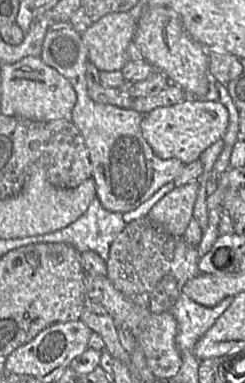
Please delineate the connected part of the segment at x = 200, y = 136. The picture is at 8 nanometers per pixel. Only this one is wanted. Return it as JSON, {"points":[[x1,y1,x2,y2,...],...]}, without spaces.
{"points":[[187,97,178,104,157,107,144,114,141,130,156,156,177,158,186,165,199,159,206,148,222,139,228,120,229,112,220,102]]}

